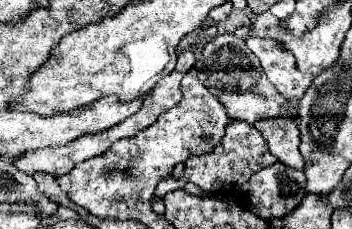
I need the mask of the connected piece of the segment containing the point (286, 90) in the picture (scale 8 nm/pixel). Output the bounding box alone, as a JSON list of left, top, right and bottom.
[246,38,314,98]

